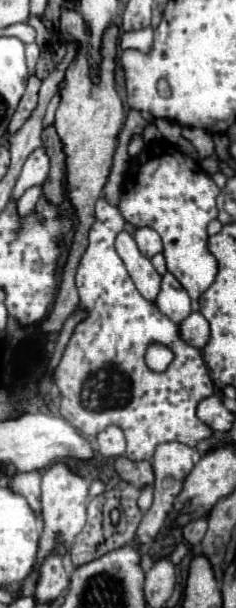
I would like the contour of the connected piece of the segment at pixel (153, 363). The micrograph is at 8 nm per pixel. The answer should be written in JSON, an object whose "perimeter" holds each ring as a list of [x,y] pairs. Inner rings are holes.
{"perimeter":[[[155,343],[155,345],[151,345],[151,347],[147,349],[145,361],[147,361],[147,367],[149,367],[149,369],[153,369],[153,371],[157,371],[157,373],[163,373],[165,367],[169,367],[169,363],[173,361],[173,353],[171,353],[167,347]]]}

